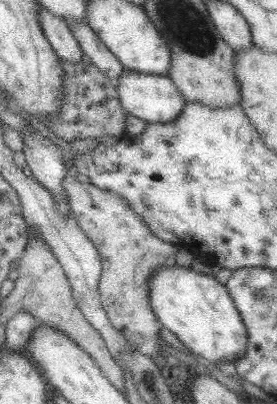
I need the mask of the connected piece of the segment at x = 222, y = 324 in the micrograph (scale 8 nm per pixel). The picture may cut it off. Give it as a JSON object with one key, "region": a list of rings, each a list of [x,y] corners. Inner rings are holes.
{"region":[[[178,265],[162,268],[149,279],[149,304],[159,322],[163,323],[171,333],[177,335],[189,350],[205,357],[207,361],[214,364],[223,363],[223,361],[235,362],[237,355],[241,355],[247,349],[247,341],[249,341],[247,326],[243,323],[241,314],[239,314],[226,285],[221,284],[211,274],[195,273],[191,267],[184,269]]]}

